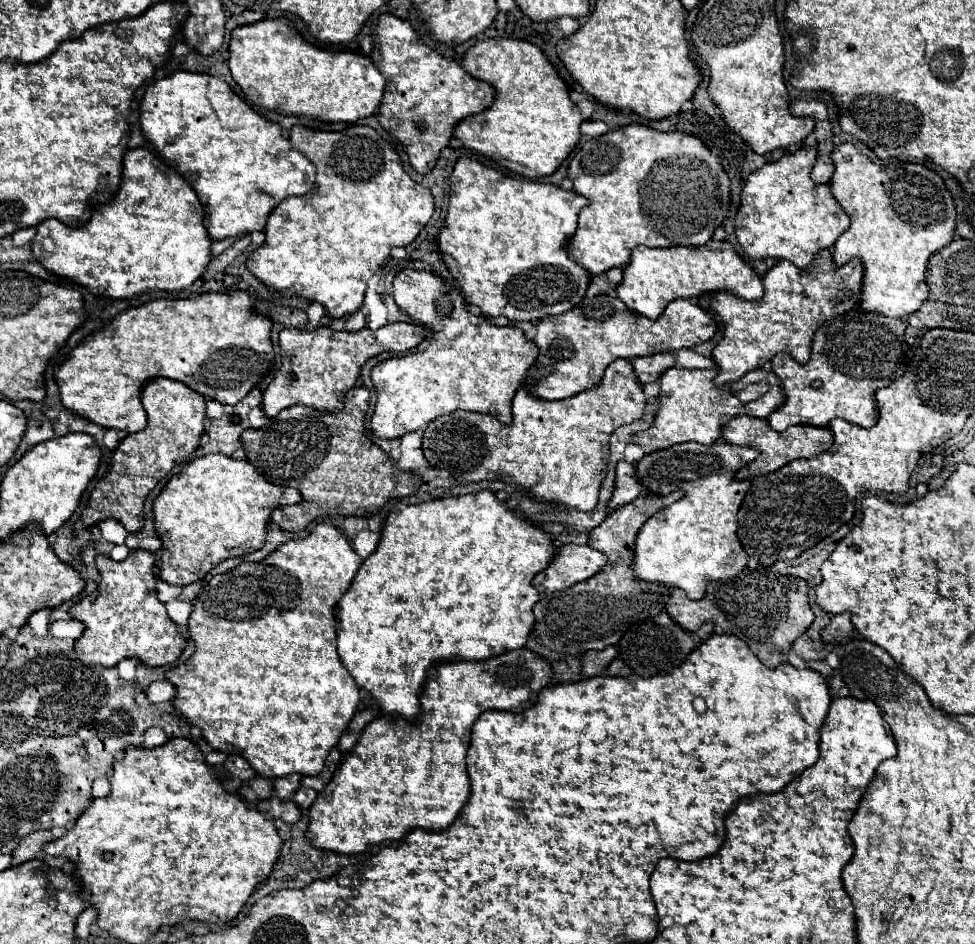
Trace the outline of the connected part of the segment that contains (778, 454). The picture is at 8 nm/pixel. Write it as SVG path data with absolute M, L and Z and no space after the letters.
M740 415L730 419L724 429L722 429L722 439L728 443L736 443L736 445L748 445L748 447L756 447L760 449L760 457L756 457L748 467L740 469L736 473L736 479L750 479L756 475L766 475L772 473L780 467L784 467L786 463L800 459L800 457L814 457L822 451L828 451L834 437L832 431L828 427L812 427L812 425L804 425L804 427L788 427L786 431L778 433L774 429L770 429L766 419L758 419L758 417L748 417L748 415Z

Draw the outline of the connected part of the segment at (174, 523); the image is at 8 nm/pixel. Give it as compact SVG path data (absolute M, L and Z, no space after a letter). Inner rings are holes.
M204 455L190 461L178 475L172 475L172 479L166 483L166 487L154 501L156 531L162 539L162 549L158 551L160 579L164 579L170 585L184 587L202 581L208 575L208 571L212 571L224 559L240 557L262 549L272 511L282 505L294 505L300 501L302 495L298 489L272 485L246 459L238 461L226 455Z

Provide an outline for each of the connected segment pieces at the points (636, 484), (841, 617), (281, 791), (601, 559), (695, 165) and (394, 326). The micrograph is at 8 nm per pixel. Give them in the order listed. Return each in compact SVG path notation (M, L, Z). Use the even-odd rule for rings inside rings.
M622 459L616 465L616 489L614 489L614 495L610 501L610 509L622 507L622 505L634 501L642 491L644 491L644 485L636 477L636 463Z
M848 612L833 616L830 625L822 631L824 643L846 643L848 639L854 639L854 637L856 633Z
M288 775L284 779L274 779L274 793L282 799L288 799L300 787L300 781L302 781L302 775Z
M564 545L554 561L536 575L536 583L548 591L562 591L596 575L606 561L608 557L590 545Z
M632 123L616 131L608 131L602 137L584 141L570 161L568 177L574 181L574 191L590 201L590 205L578 213L578 229L568 245L568 253L592 275L602 275L612 267L624 267L636 245L646 247L706 245L712 239L712 233L722 225L730 209L730 179L722 167L722 161L716 155L712 155L710 149L698 137L680 131L662 133L640 123ZM662 215L664 229L660 229L658 223Z
M388 323L376 331L362 329L356 333L334 331L330 327L318 327L314 331L302 329L282 329L280 331L280 355L282 367L276 373L274 381L264 391L262 409L266 417L276 417L282 409L294 405L308 405L326 413L342 409L344 395L354 387L360 377L362 365L380 353L394 351L404 353L422 343L428 335L428 329L418 323Z

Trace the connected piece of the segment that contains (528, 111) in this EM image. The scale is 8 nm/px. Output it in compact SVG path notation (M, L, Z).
M482 39L468 49L462 67L472 77L490 83L496 89L496 99L490 109L460 121L454 129L454 137L460 139L464 147L472 149L480 157L494 161L500 167L506 167L524 177L540 179L552 175L580 141L580 125L584 119L580 115L580 109L572 103L566 83L558 75L556 67L542 53L542 49L518 39Z

